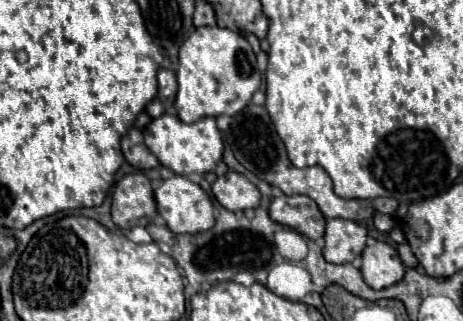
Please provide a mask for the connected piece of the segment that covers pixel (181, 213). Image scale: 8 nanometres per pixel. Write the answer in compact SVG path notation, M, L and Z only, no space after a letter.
M171 175L169 179L163 179L153 195L157 203L157 213L163 217L165 225L173 233L199 233L199 231L211 229L215 223L209 195L197 183L189 181L183 175Z

